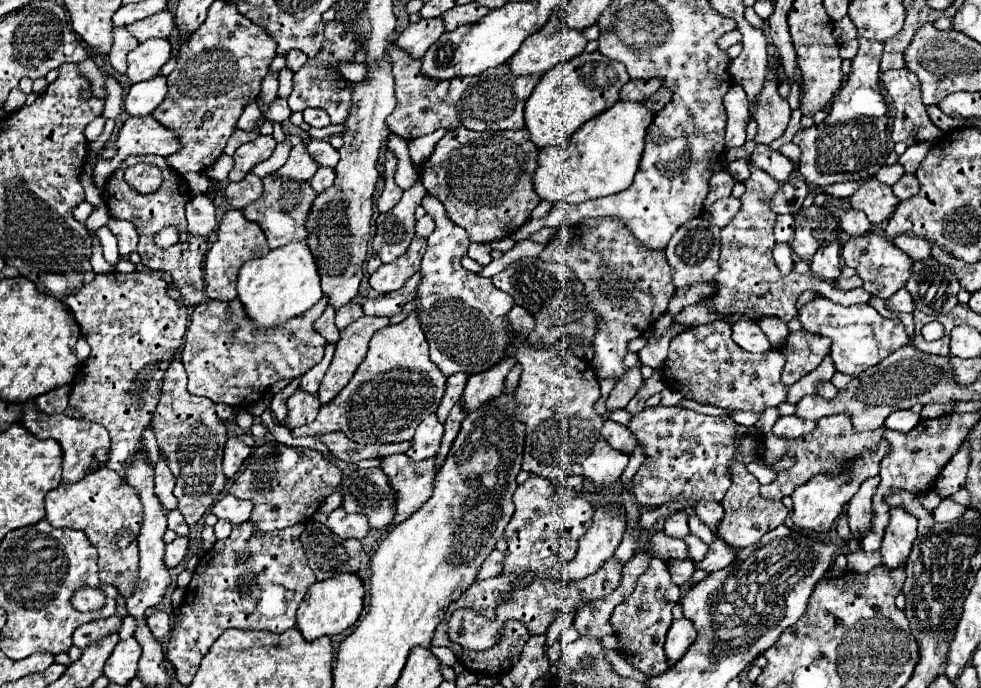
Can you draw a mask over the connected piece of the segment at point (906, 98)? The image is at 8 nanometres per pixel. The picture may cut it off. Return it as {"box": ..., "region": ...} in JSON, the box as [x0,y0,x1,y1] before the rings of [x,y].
{"box":[882,67,942,145],"region":[[[902,67],[902,69],[884,71],[882,73],[882,85],[884,85],[888,101],[896,113],[894,115],[894,127],[892,127],[892,141],[894,143],[904,141],[906,145],[916,145],[922,141],[934,141],[936,137],[942,137],[942,131],[930,121],[930,117],[926,113],[926,105],[922,103],[922,97],[920,97],[920,81],[910,69]]]}

